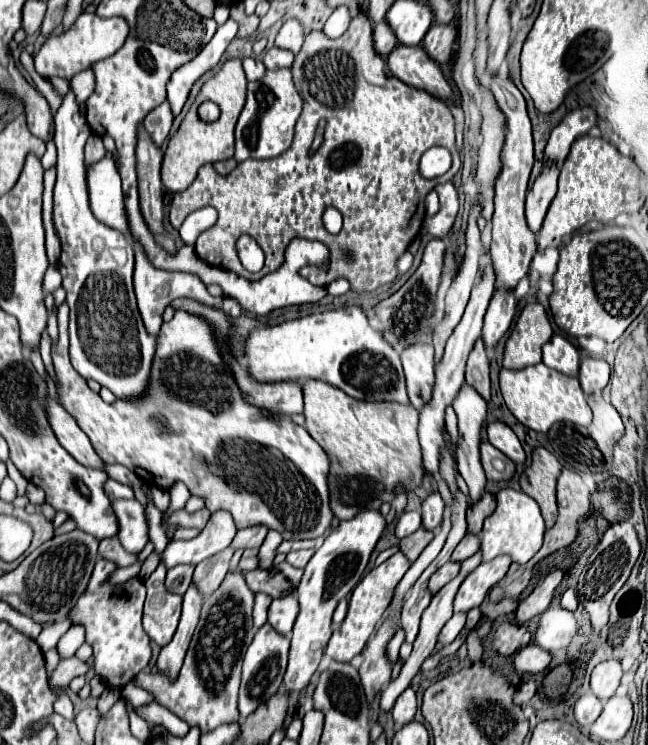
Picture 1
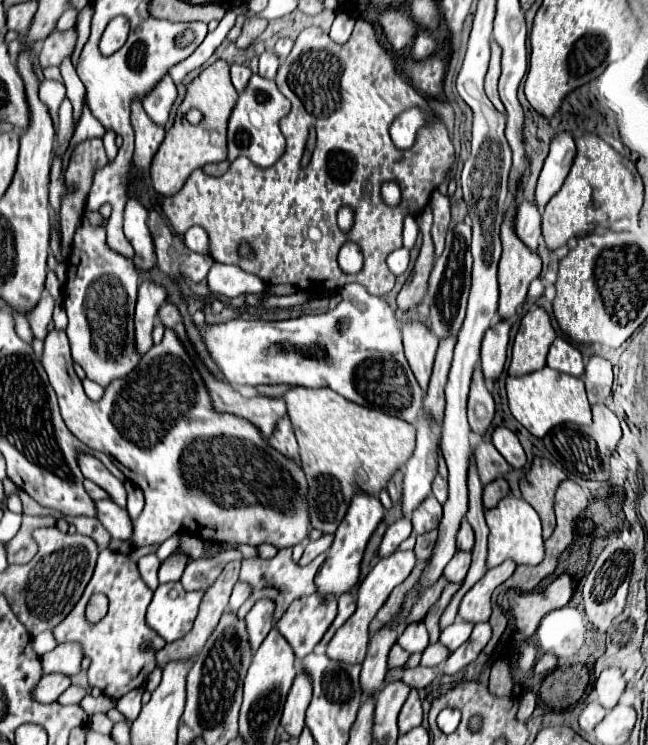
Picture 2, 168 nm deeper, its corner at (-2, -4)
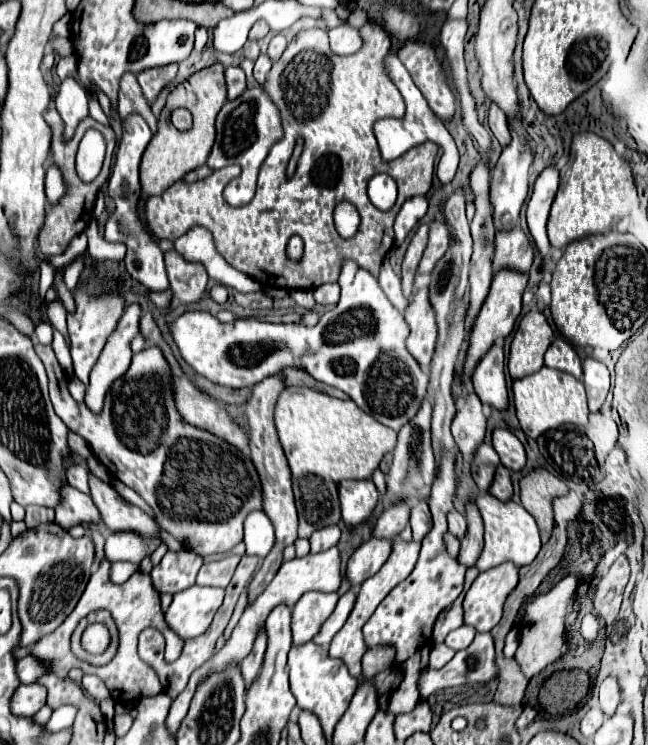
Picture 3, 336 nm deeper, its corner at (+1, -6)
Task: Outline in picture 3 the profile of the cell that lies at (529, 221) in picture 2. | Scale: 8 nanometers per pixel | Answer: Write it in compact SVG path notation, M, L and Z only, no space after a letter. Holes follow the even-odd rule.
M513 227L509 231L497 231L495 237L495 255L493 267L495 271L503 267L511 267L517 271L529 271L535 257L535 247L521 227Z

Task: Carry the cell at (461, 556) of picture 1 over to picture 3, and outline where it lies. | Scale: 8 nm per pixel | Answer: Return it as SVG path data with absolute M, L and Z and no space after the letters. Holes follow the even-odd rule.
M453 509L453 511L449 511L447 519L449 519L449 533L455 535L457 539L463 539L465 533L467 533L467 521L465 521L465 517Z

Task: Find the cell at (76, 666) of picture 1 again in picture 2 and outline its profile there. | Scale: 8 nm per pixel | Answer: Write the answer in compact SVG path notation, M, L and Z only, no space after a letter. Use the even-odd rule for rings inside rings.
M60 673L47 674L34 687L32 697L38 703L54 703L60 697L60 693L63 693L70 685L71 680L66 675L60 675Z

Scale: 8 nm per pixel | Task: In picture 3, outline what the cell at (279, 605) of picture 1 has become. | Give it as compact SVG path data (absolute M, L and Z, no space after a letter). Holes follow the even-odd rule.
M309 591L305 593L293 607L291 615L291 631L293 631L293 645L309 643L321 629L321 625L329 619L335 611L339 595L337 593L319 593Z

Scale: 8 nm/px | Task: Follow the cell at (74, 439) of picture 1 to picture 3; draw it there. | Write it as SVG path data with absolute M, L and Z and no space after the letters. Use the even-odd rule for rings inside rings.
M89 473L89 487L93 493L93 501L103 515L103 523L111 531L137 531L141 535L159 535L155 521L145 515L139 507L133 507L125 501L111 483L101 481L93 473Z

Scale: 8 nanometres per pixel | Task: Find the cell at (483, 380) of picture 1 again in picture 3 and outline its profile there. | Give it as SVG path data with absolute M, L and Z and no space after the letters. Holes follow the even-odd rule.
M471 391L461 399L457 407L457 415L451 423L455 443L463 453L463 457L471 457L475 447L483 441L485 425L487 425L487 417L481 411L481 401L475 395L475 391Z

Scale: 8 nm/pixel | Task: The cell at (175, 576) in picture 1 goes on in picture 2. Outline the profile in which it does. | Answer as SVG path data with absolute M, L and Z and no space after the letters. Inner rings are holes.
M228 549L216 557L210 557L210 559L194 559L186 567L180 583L184 585L186 591L206 589L216 581L216 577L222 573L224 565L234 559L242 559L242 553L238 549Z

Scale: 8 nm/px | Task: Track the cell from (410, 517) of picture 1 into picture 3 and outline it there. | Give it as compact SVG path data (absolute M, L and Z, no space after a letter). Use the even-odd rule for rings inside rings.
M369 539L363 543L347 563L347 579L353 587L359 587L365 579L375 575L381 565L389 559L393 549L393 539Z

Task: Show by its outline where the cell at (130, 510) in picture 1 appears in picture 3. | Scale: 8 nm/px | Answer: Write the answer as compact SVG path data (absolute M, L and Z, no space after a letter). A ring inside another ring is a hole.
M71 485L63 487L63 503L55 507L55 515L55 523L63 529L83 523L101 523L101 515L93 499L81 491L75 491Z

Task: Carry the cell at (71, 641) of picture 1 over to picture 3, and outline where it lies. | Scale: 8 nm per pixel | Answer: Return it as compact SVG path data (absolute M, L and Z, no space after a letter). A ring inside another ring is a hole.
M27 655L17 661L17 675L19 675L21 683L35 683L43 675L47 675L47 667L43 665L41 659Z

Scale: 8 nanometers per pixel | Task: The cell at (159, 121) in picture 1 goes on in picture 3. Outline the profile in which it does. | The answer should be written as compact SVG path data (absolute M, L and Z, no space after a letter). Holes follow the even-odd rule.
M167 65L167 67L155 67L151 71L143 71L143 75L137 75L143 97L147 99L149 105L153 105L161 89L173 81L175 73L177 73L177 65Z

